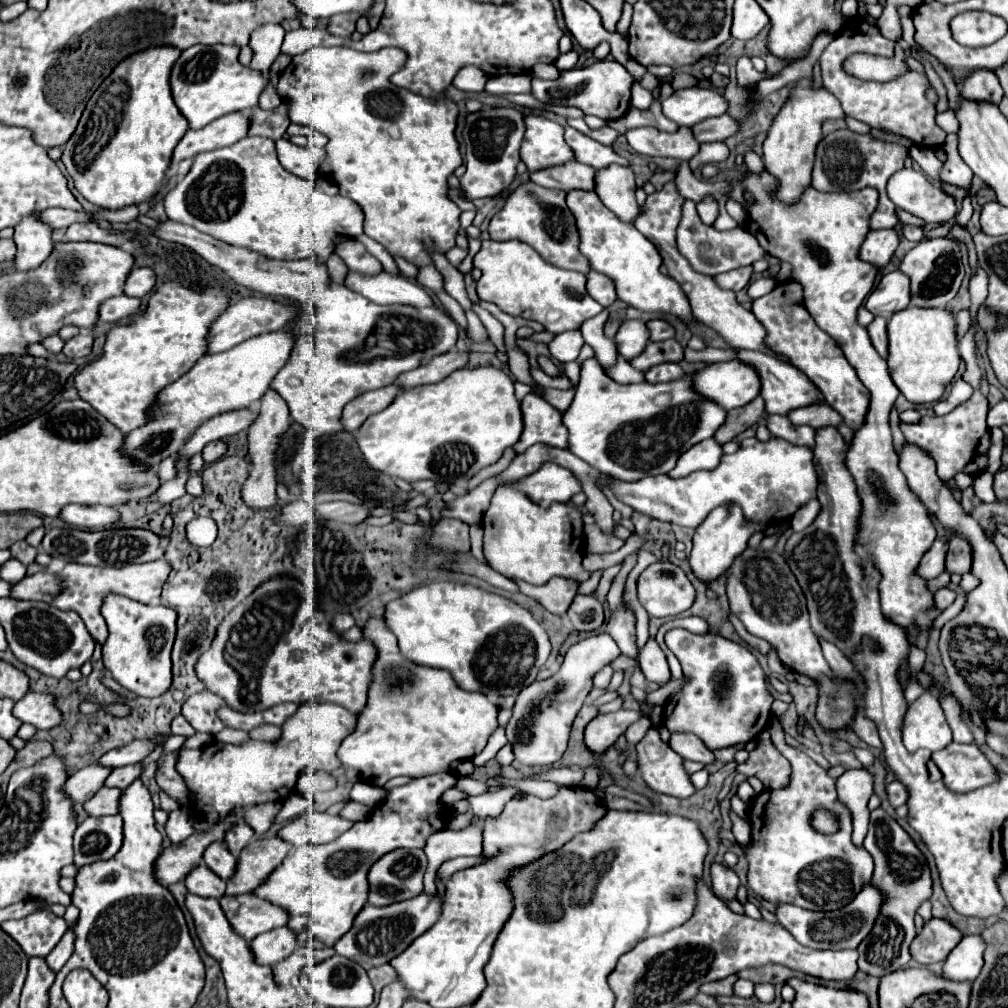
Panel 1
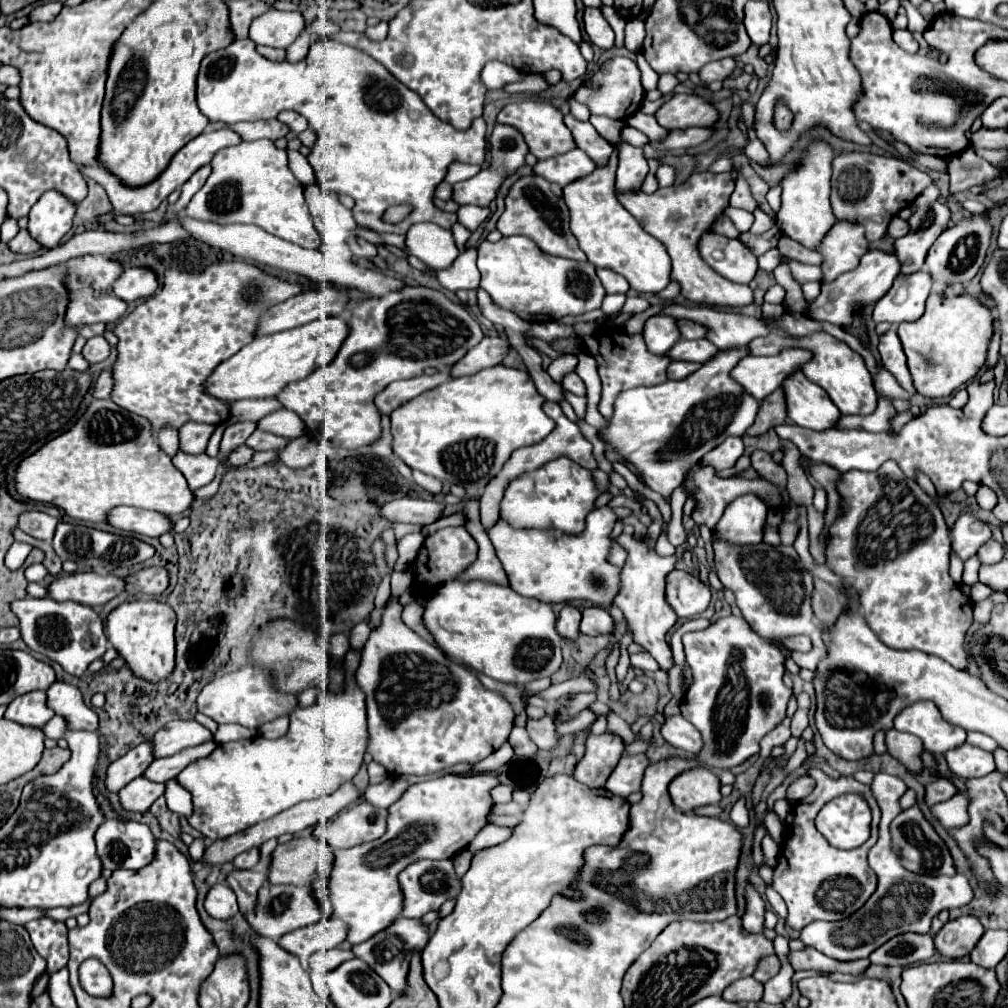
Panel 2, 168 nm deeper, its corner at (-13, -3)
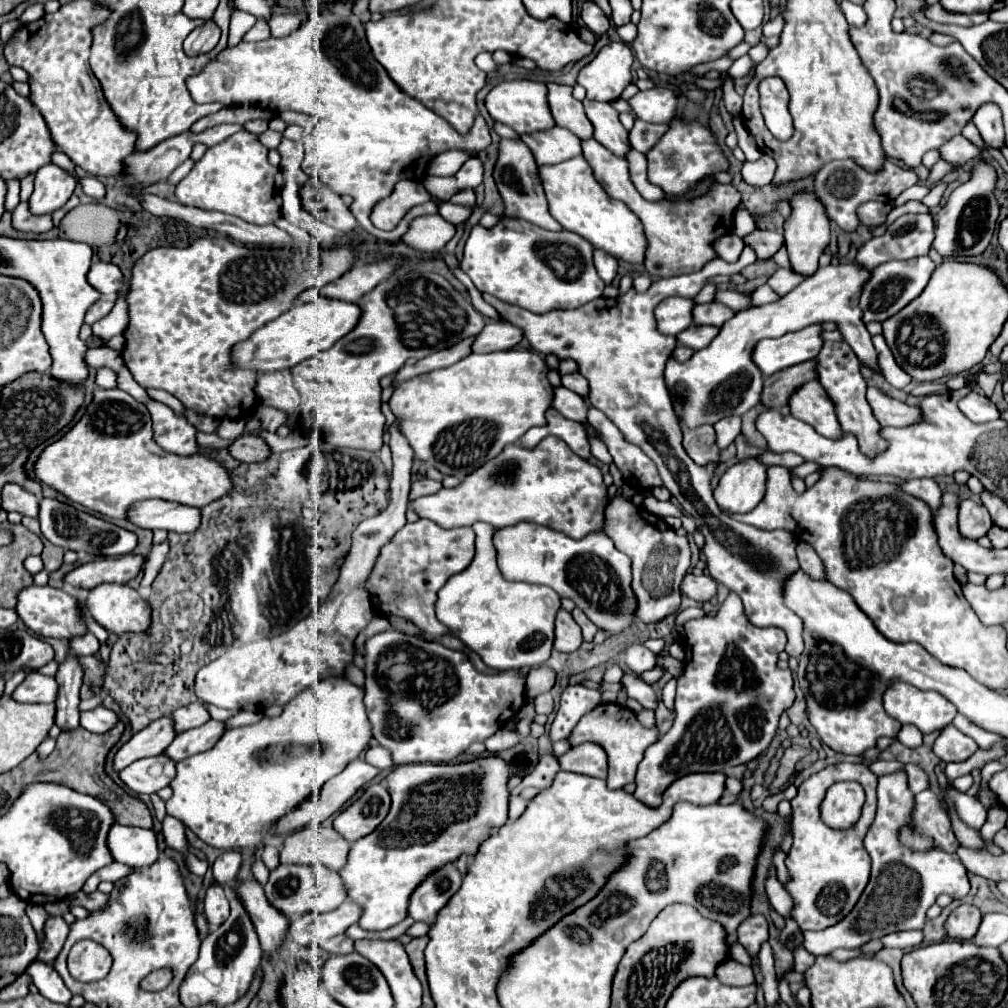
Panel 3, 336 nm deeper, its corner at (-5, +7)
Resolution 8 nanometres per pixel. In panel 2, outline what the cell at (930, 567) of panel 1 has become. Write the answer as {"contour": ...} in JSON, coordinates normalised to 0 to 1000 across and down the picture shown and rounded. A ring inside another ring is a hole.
{"contour":[[[953,511],[943,525],[943,549],[953,557],[959,557],[969,549],[973,539],[983,535],[983,525],[979,519],[967,515],[965,511]]]}

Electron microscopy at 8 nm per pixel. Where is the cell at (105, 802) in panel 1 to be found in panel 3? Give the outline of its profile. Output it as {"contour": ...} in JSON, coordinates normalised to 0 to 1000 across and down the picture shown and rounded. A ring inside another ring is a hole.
{"contour":[[[156,749],[148,753],[134,755],[124,761],[118,771],[132,783],[134,787],[156,787],[166,781],[174,771],[174,757],[166,749]]]}

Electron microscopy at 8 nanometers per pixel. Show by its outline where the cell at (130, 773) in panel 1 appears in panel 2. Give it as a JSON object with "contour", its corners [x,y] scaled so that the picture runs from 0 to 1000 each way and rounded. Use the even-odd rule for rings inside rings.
{"contour":[[[207,735],[207,737],[199,737],[199,739],[195,739],[195,741],[182,743],[182,745],[178,745],[178,747],[172,749],[172,751],[154,753],[154,755],[144,763],[144,773],[156,775],[156,777],[164,777],[164,775],[176,771],[176,767],[178,767],[180,763],[184,763],[189,755],[207,749],[213,741],[215,741],[215,739]]]}

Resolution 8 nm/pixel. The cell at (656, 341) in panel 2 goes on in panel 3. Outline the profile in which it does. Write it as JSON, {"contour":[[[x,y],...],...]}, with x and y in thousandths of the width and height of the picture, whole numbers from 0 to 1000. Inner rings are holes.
{"contour":[[[680,295],[658,297],[650,307],[652,326],[658,332],[672,332],[684,326],[688,322],[688,314],[686,314],[688,305],[689,305],[688,297],[680,297]]]}

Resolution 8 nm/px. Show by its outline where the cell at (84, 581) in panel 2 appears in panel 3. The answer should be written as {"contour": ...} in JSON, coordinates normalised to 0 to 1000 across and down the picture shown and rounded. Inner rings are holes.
{"contour":[[[122,551],[114,555],[98,555],[74,563],[66,568],[64,578],[80,584],[92,584],[100,578],[126,578],[142,564],[142,551]]]}

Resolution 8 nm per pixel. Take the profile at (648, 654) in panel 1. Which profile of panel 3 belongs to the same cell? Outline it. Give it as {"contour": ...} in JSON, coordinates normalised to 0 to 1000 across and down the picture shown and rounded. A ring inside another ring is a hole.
{"contour":[[[610,491],[606,495],[606,499],[602,501],[602,507],[600,507],[600,513],[602,513],[600,529],[608,535],[610,543],[614,547],[618,547],[628,559],[628,586],[630,586],[632,598],[634,598],[632,612],[638,618],[652,618],[652,616],[660,614],[662,610],[670,608],[676,600],[676,584],[674,582],[686,561],[686,545],[684,545],[682,533],[672,531],[656,513],[644,509],[640,503],[632,503],[626,495],[622,495],[618,491]]]}

